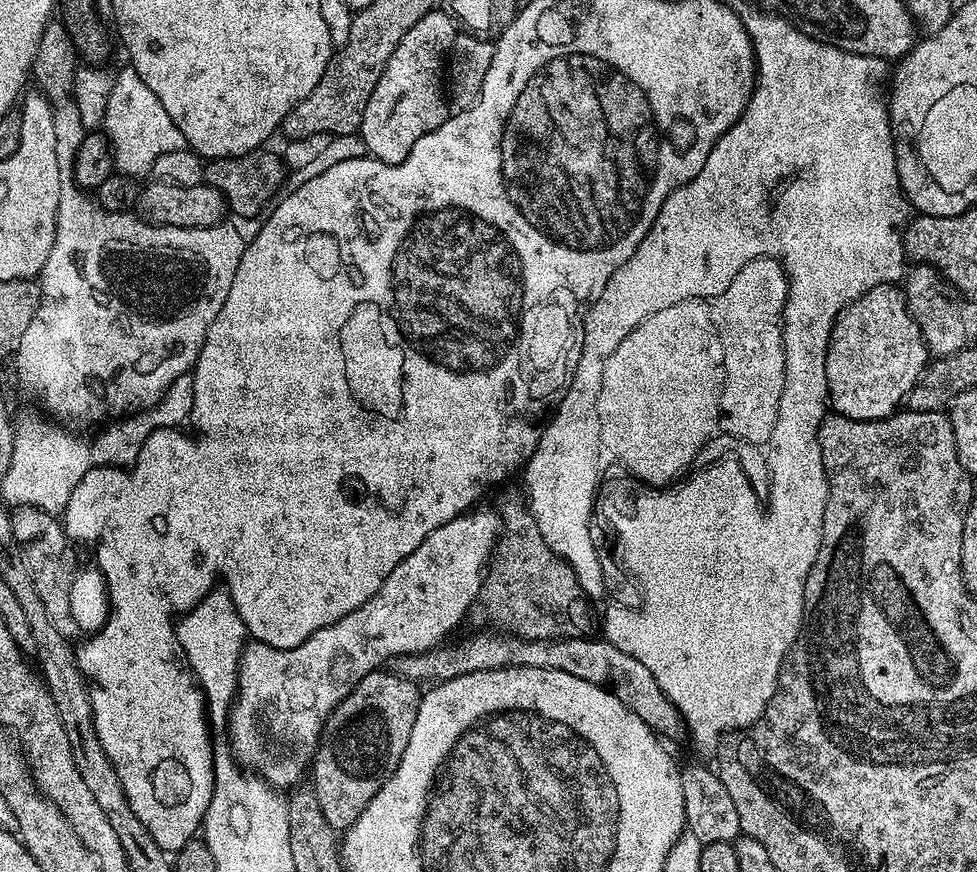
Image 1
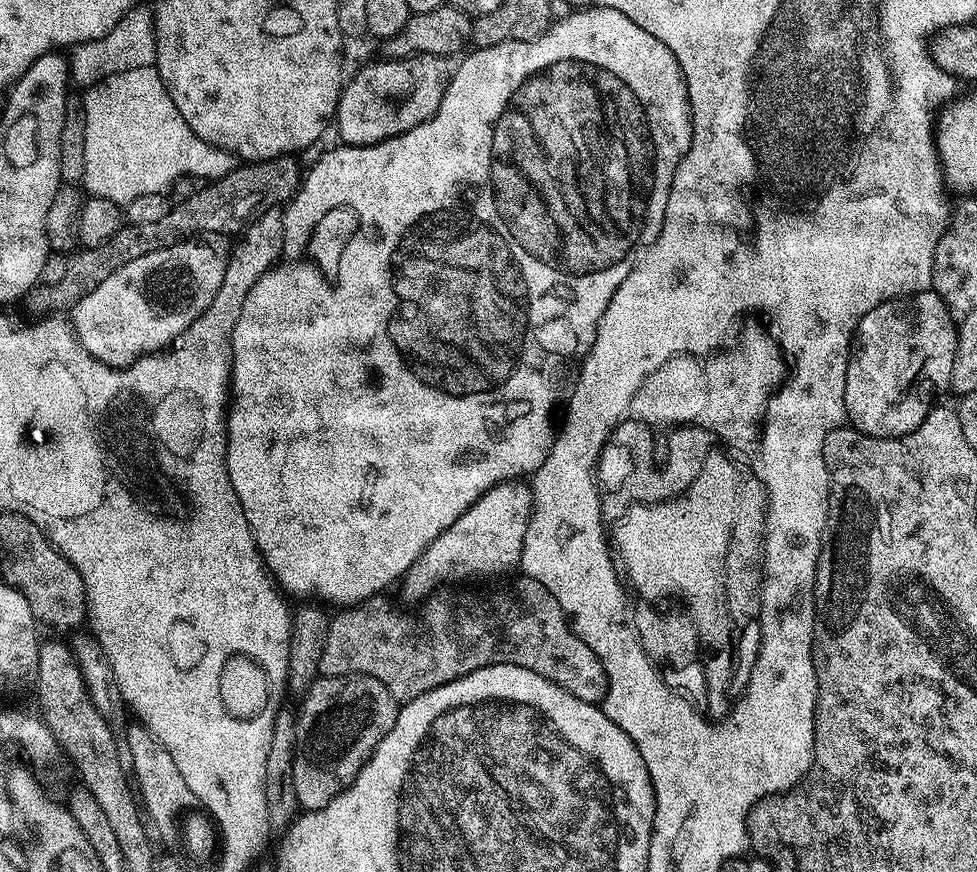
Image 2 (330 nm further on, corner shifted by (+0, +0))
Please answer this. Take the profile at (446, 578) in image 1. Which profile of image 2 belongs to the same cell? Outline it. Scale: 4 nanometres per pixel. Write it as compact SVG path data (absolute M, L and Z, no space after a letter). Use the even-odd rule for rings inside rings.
M524 482L494 486L485 496L478 498L478 502L474 502L474 506L470 506L466 514L458 518L458 522L454 522L454 526L442 530L442 534L438 534L438 538L434 538L434 542L426 546L424 553L412 563L411 570L406 573L404 583L416 598L426 596L437 584L443 582L464 582L467 581L464 580L467 576L500 576L511 568L515 569L520 562L522 546L526 542L526 530L532 517L529 492L529 485Z

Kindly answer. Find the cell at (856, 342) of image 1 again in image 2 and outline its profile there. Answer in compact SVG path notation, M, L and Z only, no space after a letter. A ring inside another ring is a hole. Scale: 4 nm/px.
M931 290L882 302L859 320L846 370L844 405L848 411L847 423L862 434L878 438L905 436L907 432L913 432L937 403L936 396L949 391L950 370L954 370L956 357L957 327L954 313Z

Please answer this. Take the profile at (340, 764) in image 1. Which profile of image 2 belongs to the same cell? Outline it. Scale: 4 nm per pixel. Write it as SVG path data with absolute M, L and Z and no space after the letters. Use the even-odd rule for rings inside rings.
M317 675L307 692L303 693L302 700L304 700L304 705L298 708L298 715L296 717L296 753L292 759L292 769L294 770L294 794L298 794L298 802L300 803L301 809L309 812L319 812L320 809L326 807L335 796L342 794L344 789L352 787L352 783L356 781L356 776L362 770L364 763L372 759L374 750L380 745L382 738L386 738L386 734L390 734L390 730L394 730L394 722L396 721L396 714L398 711L398 701L392 697L390 690L386 690L386 686L382 686L382 682L378 682L378 678L353 675Z

